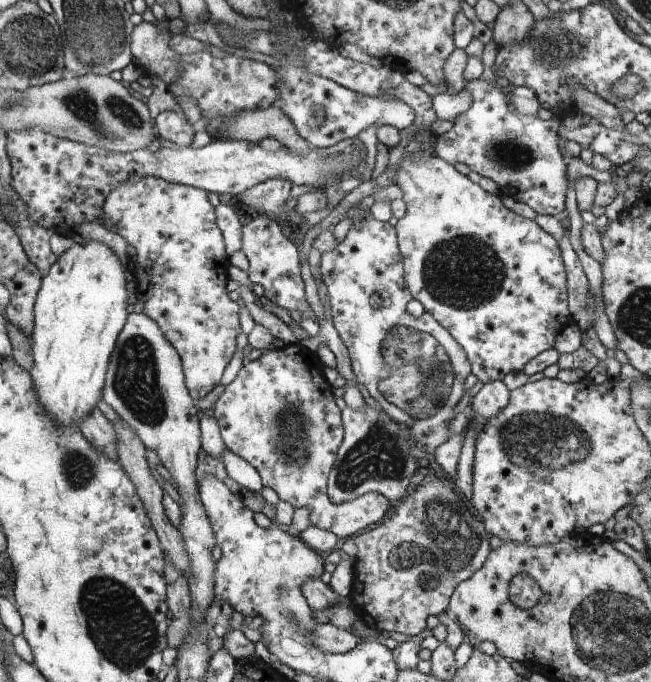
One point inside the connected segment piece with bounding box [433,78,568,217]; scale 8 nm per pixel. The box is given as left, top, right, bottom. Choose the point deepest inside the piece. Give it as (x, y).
(519, 152)

